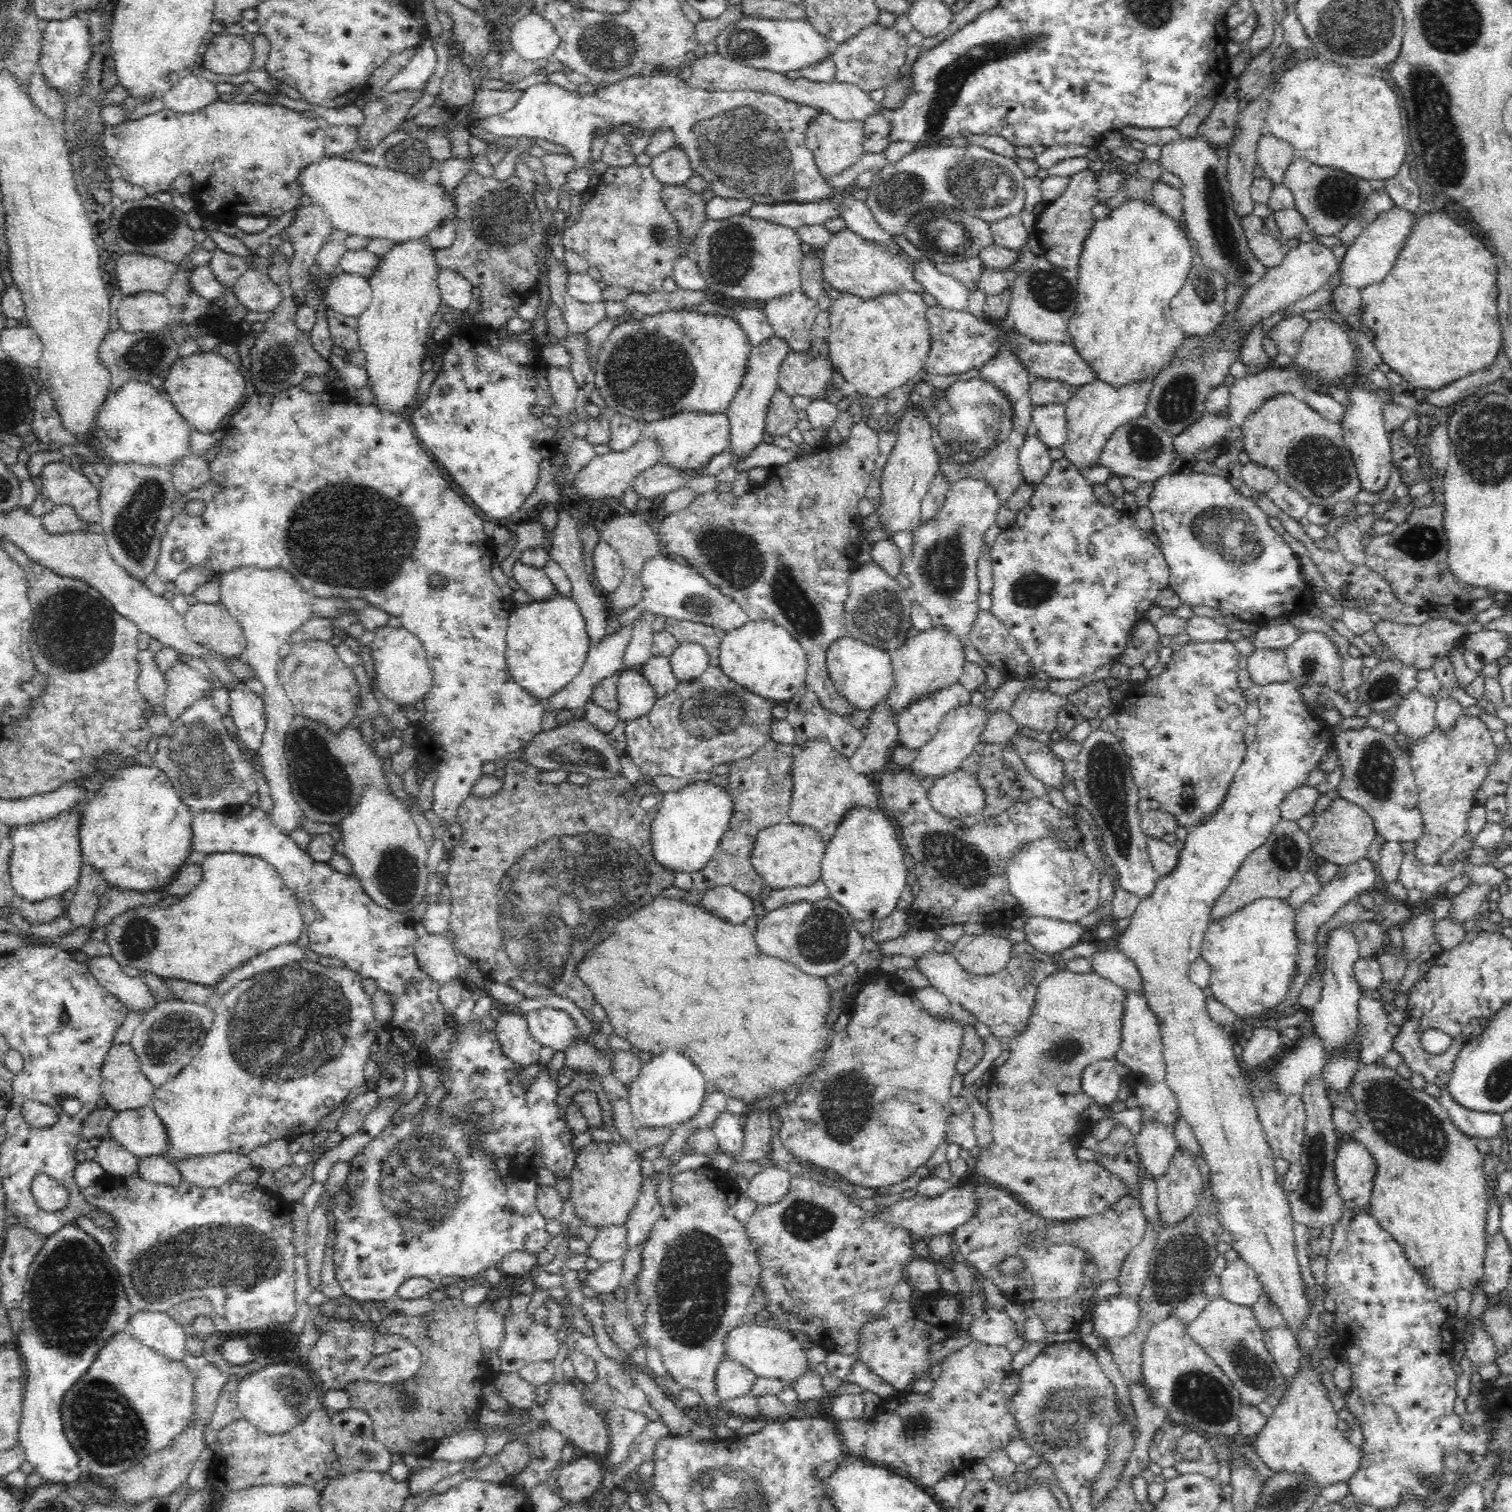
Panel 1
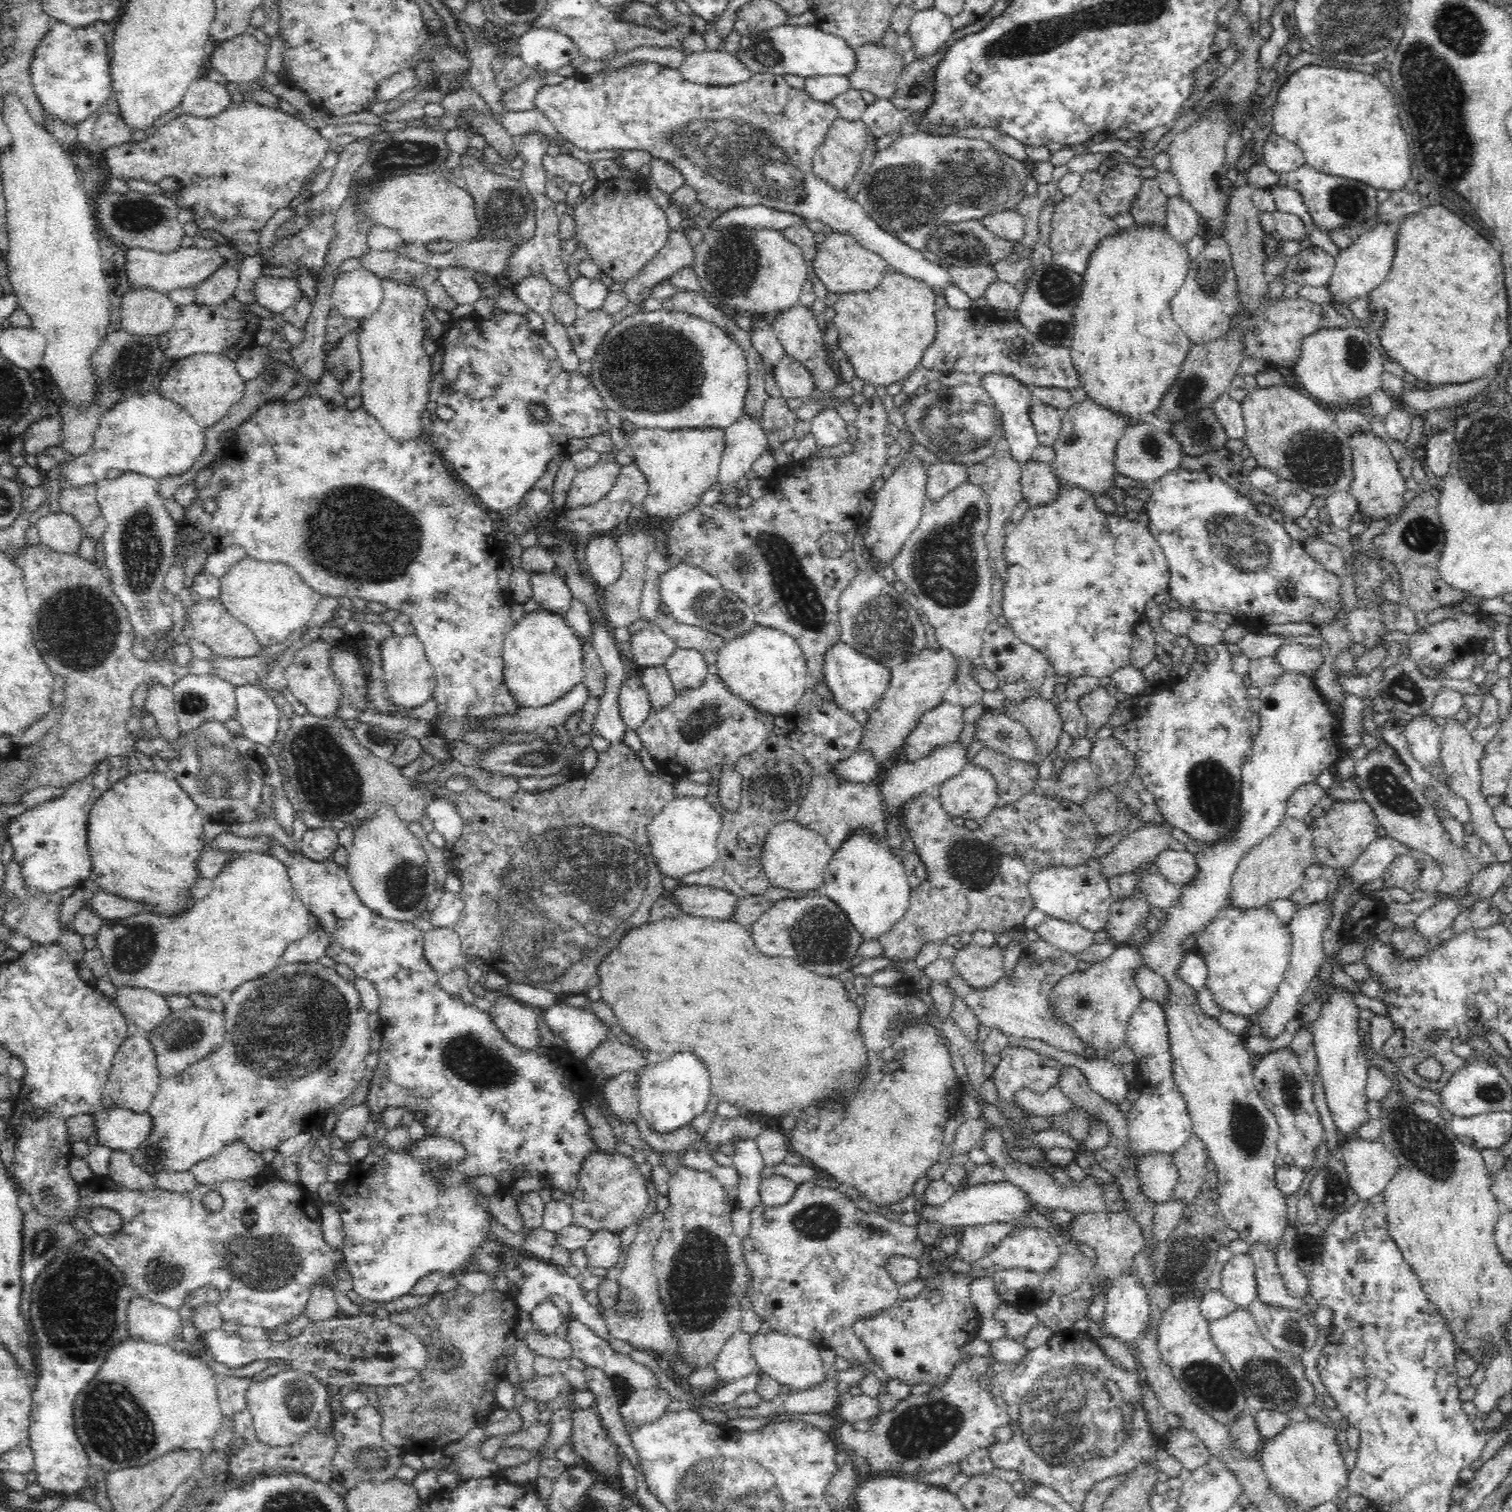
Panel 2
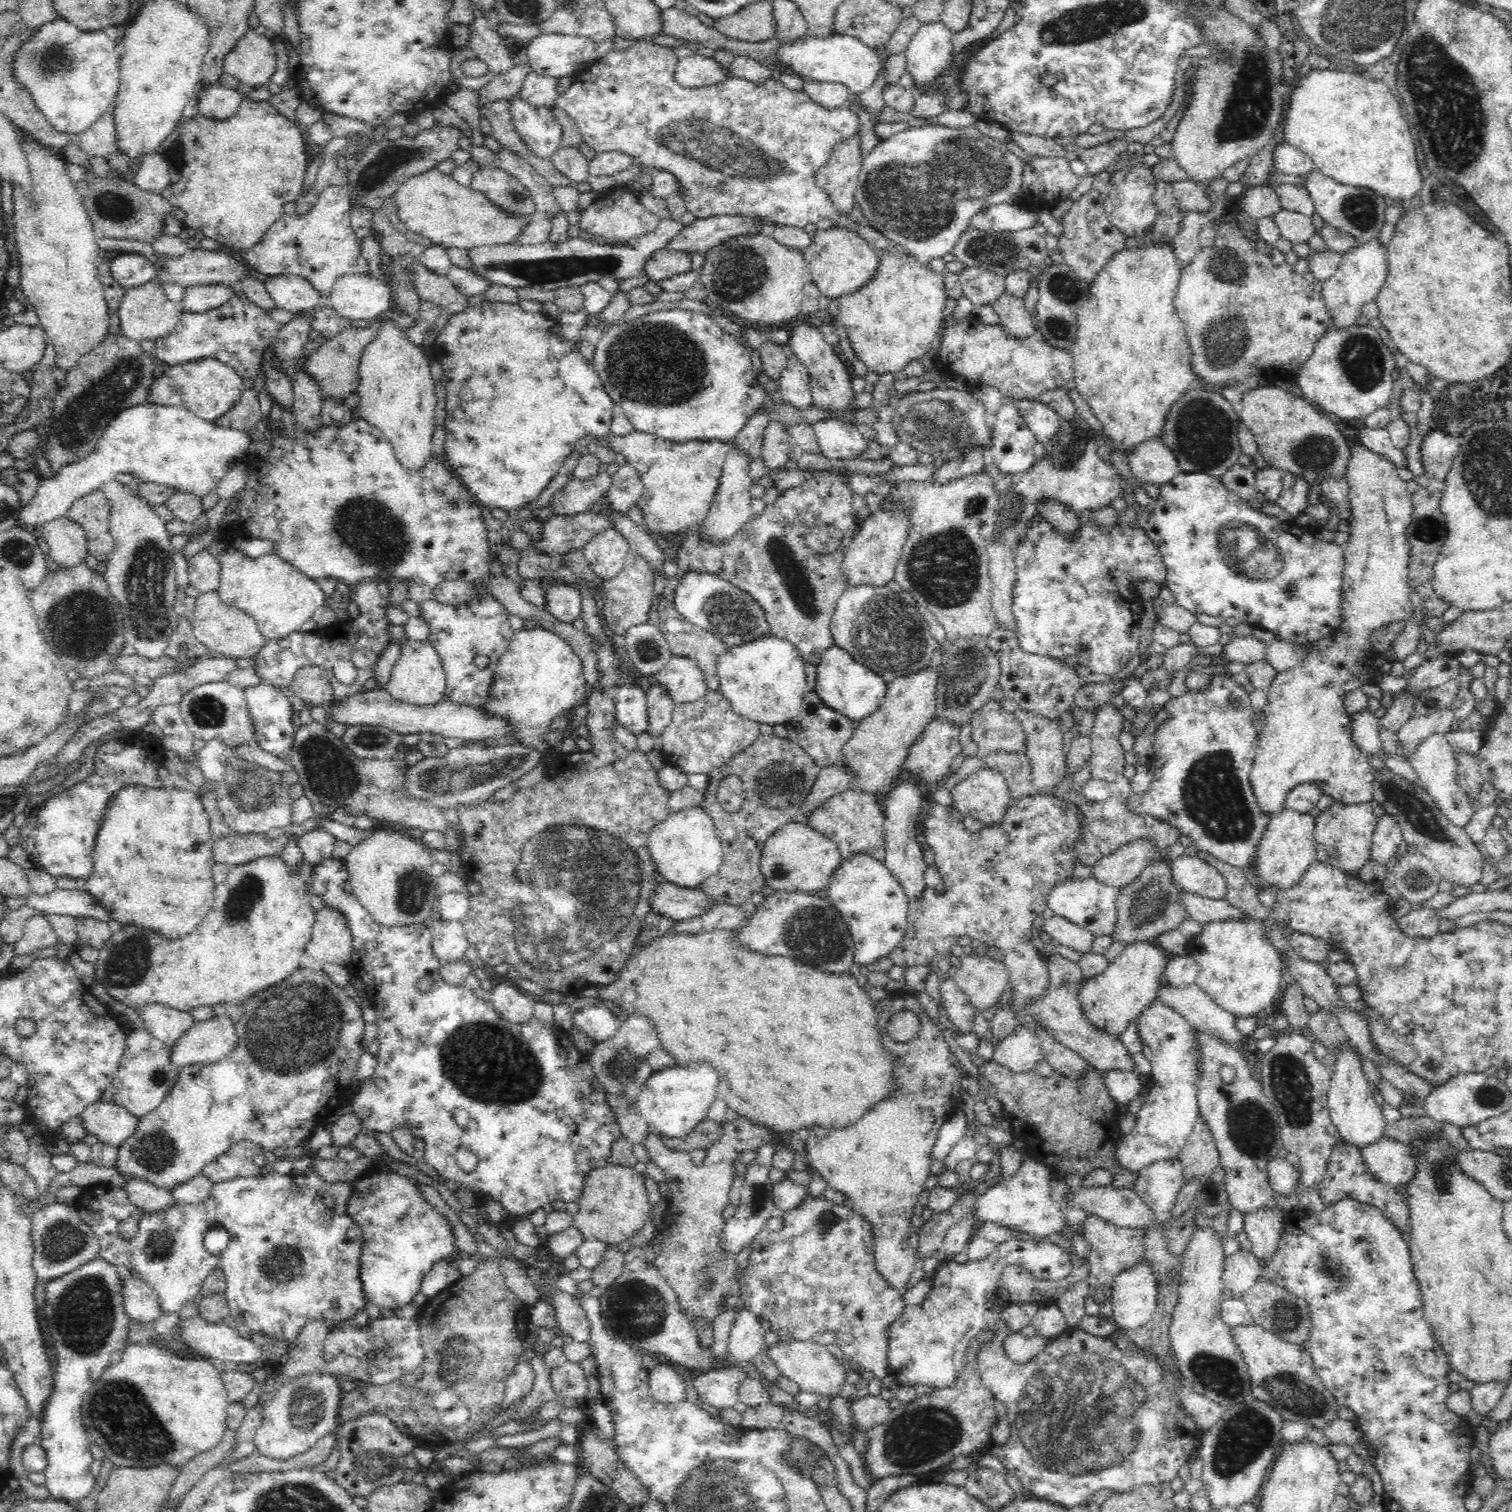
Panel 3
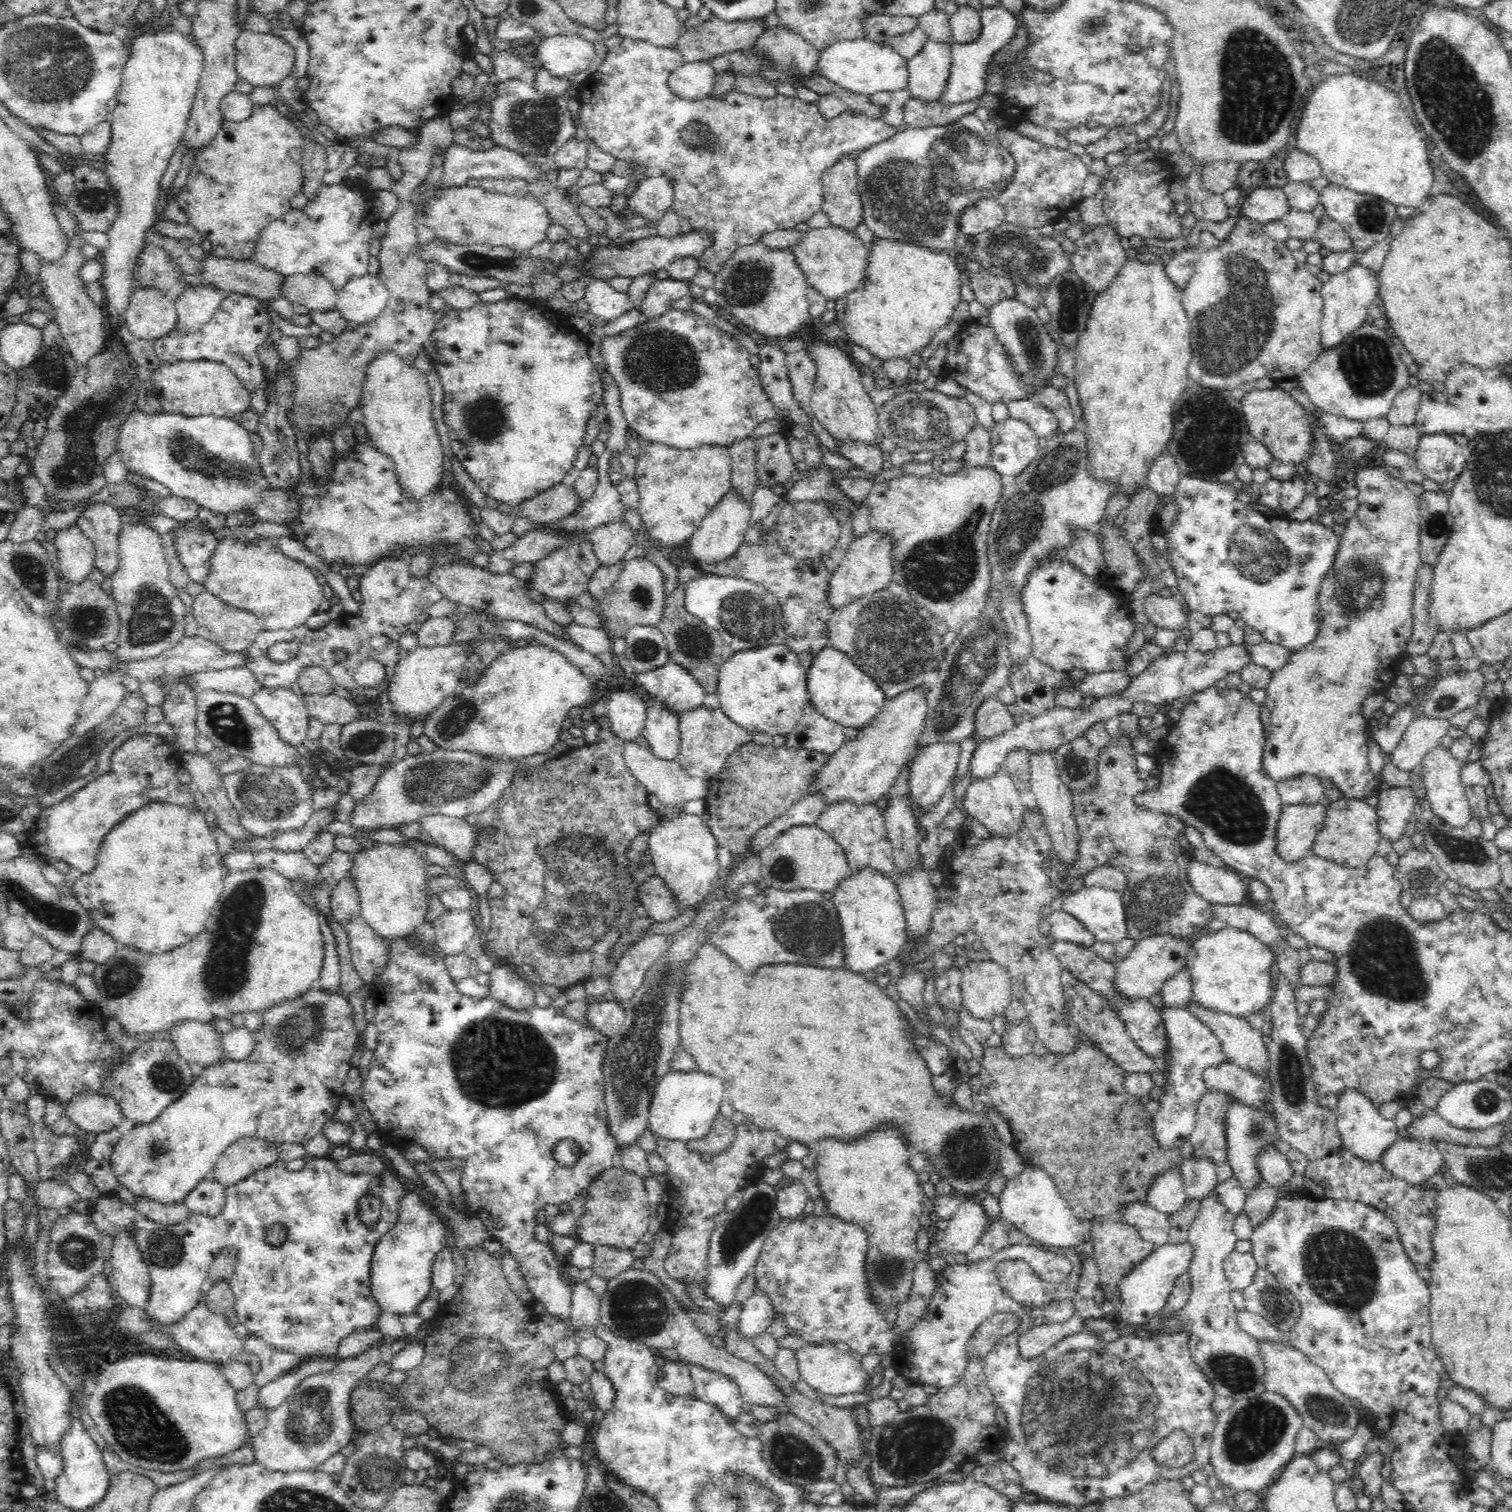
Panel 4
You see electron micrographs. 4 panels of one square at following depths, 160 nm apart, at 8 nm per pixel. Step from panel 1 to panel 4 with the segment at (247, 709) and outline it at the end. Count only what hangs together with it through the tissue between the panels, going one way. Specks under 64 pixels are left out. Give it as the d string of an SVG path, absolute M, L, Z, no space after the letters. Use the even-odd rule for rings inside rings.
M260 688L251 699L276 727L282 740L296 746L307 739L310 713L300 696L291 689Z

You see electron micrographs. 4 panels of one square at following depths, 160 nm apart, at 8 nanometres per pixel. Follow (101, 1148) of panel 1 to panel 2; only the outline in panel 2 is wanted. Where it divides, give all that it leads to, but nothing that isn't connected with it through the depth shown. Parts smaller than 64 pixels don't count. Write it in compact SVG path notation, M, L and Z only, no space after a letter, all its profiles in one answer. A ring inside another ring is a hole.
M112 1150L110 1158L110 1170L107 1180L132 1190L134 1192L152 1192L158 1190L157 1178L153 1173L138 1168L131 1159L131 1153L122 1150Z

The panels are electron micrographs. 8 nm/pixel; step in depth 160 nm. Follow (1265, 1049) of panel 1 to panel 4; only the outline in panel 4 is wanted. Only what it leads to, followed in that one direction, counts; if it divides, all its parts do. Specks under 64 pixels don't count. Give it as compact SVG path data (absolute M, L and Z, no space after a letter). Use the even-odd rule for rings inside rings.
M1391 786L1377 794L1377 815L1380 836L1395 842L1404 833L1416 806L1416 792L1412 786Z

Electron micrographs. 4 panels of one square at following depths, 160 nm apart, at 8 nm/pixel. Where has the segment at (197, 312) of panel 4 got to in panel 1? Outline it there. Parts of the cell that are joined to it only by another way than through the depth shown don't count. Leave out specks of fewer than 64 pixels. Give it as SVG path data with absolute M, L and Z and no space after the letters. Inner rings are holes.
M218 248L214 250L209 266L218 284L222 284L226 291L232 291L232 288L238 284L240 276L250 268L243 257Z

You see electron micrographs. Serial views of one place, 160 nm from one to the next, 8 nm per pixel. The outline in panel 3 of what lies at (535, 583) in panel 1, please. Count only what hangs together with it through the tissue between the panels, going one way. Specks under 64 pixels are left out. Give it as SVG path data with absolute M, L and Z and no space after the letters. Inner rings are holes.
M554 584L550 590L546 590L546 602L543 606L562 622L572 623L581 618L582 614L580 590L570 584Z

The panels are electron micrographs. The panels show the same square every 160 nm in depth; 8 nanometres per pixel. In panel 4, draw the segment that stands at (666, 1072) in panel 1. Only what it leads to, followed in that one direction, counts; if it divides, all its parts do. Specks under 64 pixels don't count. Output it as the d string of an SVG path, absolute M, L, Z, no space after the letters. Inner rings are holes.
M672 1070L658 1082L656 1092L652 1096L648 1116L649 1128L653 1134L665 1139L685 1143L689 1140L700 1140L712 1130L725 1098L724 1082L720 1078L708 1076L700 1070L690 1072Z

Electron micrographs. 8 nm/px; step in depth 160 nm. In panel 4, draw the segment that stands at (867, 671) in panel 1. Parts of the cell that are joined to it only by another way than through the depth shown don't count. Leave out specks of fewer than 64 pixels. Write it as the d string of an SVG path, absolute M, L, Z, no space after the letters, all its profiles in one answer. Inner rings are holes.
M828 646L813 655L807 670L807 694L810 706L818 714L846 730L868 726L886 703L885 694L871 676L862 672L847 654Z

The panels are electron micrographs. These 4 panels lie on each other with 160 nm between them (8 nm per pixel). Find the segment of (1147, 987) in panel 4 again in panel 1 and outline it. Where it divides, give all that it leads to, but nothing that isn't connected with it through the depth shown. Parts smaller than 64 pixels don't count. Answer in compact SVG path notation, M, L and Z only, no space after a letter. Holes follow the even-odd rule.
M1061 970L1041 983L1036 996L1027 1032L1007 1040L1011 1055L1002 1066L992 1071L986 1108L992 1115L994 1144L988 1145L983 1154L988 1152L996 1158L977 1157L976 1174L1020 1194L1024 1205L1027 1204L1030 1211L1041 1215L1046 1222L1068 1222L1114 1208L1127 1194L1126 1185L1118 1176L1100 1166L1095 1159L1081 1161L1075 1150L1081 1146L1082 1113L1093 1103L1082 1090L1081 1074L1089 1064L1115 1059L1119 1052L1128 990L1094 971L1078 974Z

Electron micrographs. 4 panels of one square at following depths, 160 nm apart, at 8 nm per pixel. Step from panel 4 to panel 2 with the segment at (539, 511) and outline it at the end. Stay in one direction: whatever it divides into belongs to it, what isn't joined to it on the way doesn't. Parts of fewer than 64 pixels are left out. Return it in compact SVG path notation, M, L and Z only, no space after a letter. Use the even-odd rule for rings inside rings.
M606 460L593 468L578 471L566 498L566 508L576 509L586 505L597 504L616 484L620 465Z

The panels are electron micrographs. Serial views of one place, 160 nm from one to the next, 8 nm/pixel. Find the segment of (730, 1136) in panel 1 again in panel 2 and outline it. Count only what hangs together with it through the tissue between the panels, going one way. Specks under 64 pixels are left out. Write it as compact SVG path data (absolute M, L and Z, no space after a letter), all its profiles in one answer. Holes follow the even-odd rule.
M740 1140L740 1142L734 1142L733 1145L732 1165L740 1175L739 1190L735 1201L741 1205L744 1212L751 1215L756 1208L764 1206L760 1189L765 1180L762 1172L766 1168L766 1163L756 1140Z

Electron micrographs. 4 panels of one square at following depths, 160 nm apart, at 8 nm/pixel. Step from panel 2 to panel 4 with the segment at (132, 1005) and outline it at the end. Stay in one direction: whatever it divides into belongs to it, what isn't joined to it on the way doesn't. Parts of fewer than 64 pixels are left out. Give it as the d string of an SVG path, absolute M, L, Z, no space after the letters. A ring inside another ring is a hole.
M190 1020L172 1029L170 1041L180 1056L191 1065L197 1064L199 1070L229 1060L221 1034L211 1024Z

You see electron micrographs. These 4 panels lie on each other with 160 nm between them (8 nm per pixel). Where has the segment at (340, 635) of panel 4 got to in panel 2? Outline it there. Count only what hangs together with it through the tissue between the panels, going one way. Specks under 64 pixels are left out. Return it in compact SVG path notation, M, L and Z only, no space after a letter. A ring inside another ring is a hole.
M364 634L360 638L344 636L340 644L329 650L329 671L341 690L335 718L343 722L356 718L367 708L367 674L361 670L358 652L361 652L360 644L368 637Z

